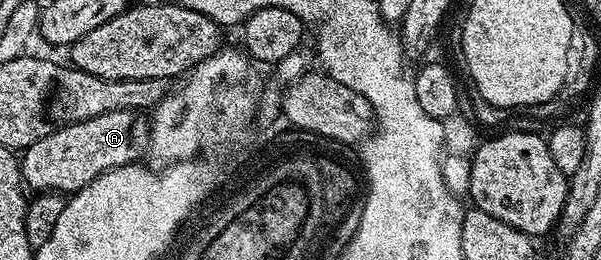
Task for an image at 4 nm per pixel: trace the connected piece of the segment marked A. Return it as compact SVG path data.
M115 110L56 128L20 153L22 181L37 194L72 194L107 170L138 163L148 151L149 126L137 116L140 115L136 111Z

